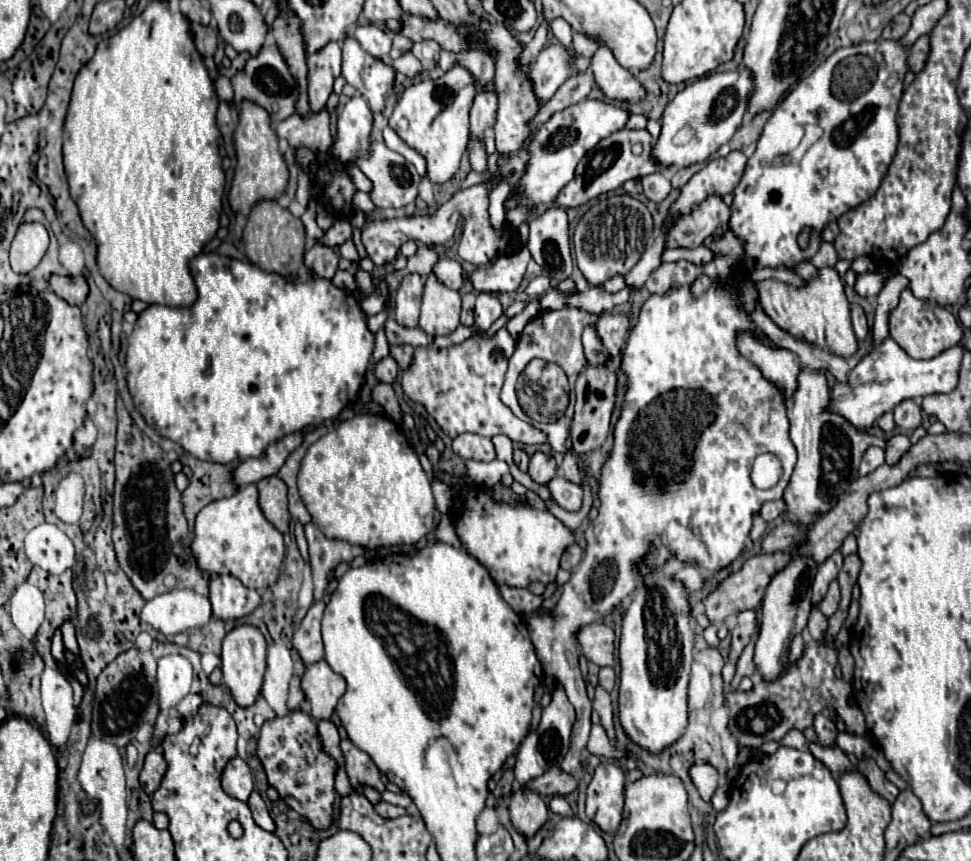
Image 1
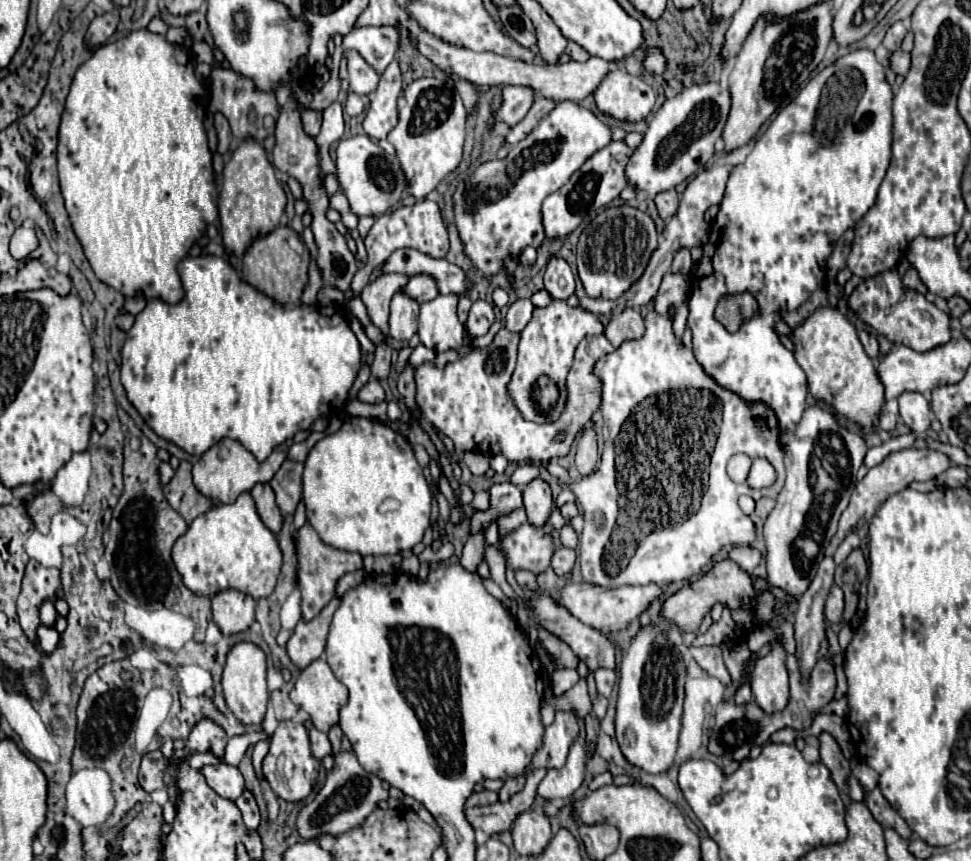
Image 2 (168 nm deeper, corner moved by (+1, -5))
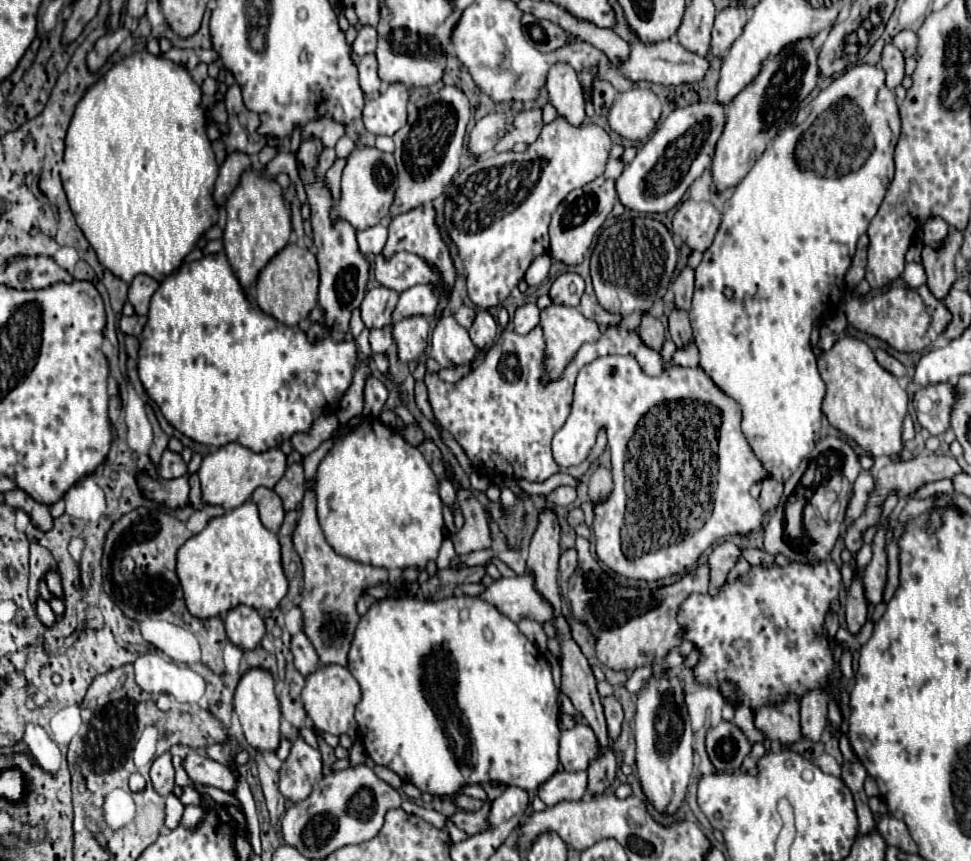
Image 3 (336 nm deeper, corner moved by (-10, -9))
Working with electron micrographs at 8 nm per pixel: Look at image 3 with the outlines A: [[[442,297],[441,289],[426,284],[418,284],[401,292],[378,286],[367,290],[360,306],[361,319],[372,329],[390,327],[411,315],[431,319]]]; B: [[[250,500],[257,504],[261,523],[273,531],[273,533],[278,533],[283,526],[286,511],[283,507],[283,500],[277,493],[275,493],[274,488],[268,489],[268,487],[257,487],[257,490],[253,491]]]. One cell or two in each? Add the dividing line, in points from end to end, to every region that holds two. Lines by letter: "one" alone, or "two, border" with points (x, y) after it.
A: two, border (400, 292), (392, 311), (392, 323)
B: one

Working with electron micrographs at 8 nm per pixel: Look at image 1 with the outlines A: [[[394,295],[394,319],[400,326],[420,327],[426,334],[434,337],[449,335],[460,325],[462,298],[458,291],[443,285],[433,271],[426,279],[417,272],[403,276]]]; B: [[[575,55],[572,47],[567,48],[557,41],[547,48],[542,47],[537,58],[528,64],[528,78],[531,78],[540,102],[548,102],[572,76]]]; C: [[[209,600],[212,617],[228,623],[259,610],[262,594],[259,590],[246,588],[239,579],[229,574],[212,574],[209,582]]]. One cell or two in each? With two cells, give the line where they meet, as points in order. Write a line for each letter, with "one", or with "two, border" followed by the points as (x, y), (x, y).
A: two, border (425, 279), (423, 281), (418, 326)
B: one
C: one

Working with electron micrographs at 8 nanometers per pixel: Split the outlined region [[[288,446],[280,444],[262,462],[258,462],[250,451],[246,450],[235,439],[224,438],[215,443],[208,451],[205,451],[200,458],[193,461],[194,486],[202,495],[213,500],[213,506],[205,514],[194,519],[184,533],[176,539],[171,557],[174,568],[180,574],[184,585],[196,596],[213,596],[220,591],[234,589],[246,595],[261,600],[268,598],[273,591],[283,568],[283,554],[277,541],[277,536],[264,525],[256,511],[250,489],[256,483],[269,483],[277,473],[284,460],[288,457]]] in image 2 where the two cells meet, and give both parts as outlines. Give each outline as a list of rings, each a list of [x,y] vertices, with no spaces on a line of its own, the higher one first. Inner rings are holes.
[[[224,438],[205,451],[200,458],[193,461],[191,477],[193,477],[194,486],[202,492],[202,495],[213,500],[214,505],[235,503],[235,500],[242,493],[250,492],[256,483],[269,483],[271,481],[288,457],[288,448],[287,445],[280,444],[272,450],[266,460],[258,462],[254,455],[238,441]]]
[[[250,492],[242,493],[235,503],[215,504],[194,519],[186,533],[176,539],[171,557],[184,585],[196,596],[234,589],[256,601],[268,598],[283,568],[277,536],[260,519]]]

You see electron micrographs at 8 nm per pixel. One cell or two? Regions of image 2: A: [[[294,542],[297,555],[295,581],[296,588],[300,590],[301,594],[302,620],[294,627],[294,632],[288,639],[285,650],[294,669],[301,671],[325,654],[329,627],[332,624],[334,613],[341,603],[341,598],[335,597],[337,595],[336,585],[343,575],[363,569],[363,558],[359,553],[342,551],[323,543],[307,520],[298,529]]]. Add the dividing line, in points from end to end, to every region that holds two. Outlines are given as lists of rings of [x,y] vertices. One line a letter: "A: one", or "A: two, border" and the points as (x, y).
A: two, border (334, 597), (310, 620), (302, 620)

